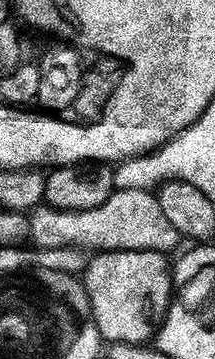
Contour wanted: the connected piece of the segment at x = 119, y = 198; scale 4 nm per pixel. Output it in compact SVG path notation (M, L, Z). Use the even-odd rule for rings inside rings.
M117 189L102 207L90 207L90 211L62 211L41 203L31 210L28 231L31 242L40 249L149 249L167 254L182 241L179 231L162 213L157 194L147 189Z

